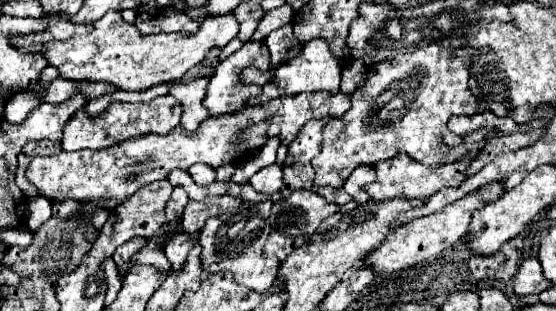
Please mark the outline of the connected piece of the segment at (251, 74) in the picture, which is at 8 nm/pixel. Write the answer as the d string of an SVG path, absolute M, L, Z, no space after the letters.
M248 67L248 69L242 71L242 81L244 81L244 83L258 83L258 85L264 85L264 83L268 83L270 79L272 79L272 71L270 71L268 75L260 73L260 71L254 69L254 67Z

